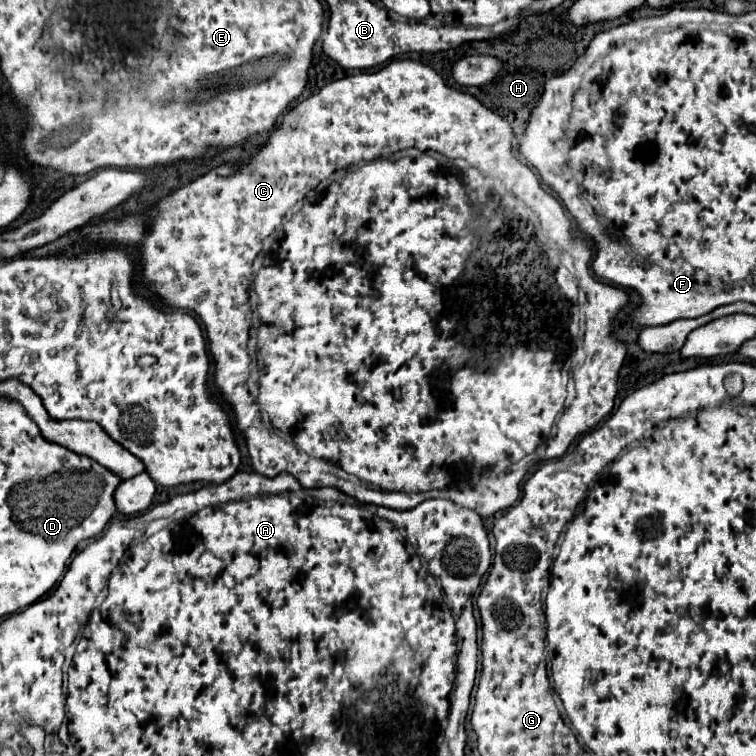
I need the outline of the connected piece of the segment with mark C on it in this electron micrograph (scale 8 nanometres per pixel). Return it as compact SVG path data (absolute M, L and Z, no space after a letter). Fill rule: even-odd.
M392 60L380 72L346 76L342 80L324 86L316 96L300 102L294 110L290 110L284 116L282 126L272 132L268 144L258 154L254 154L248 164L242 166L224 164L220 168L214 168L202 178L158 200L148 212L128 214L120 220L86 224L80 228L80 234L90 242L104 242L104 246L136 248L140 252L140 264L142 264L142 286L148 292L160 296L170 308L192 312L202 320L208 332L210 354L214 358L214 388L224 400L230 402L234 410L236 426L246 436L246 446L250 452L250 462L254 472L270 478L278 476L280 472L288 472L304 488L332 486L344 492L346 496L356 498L358 502L364 504L370 502L388 508L400 506L400 510L412 508L418 502L428 498L446 498L446 500L450 498L454 504L474 510L482 518L486 518L500 510L510 508L516 502L518 486L524 474L528 472L528 466L520 464L518 468L514 468L514 472L508 472L508 468L520 462L524 456L532 454L538 446L542 446L553 429L556 428L554 438L550 436L550 444L546 444L548 460L560 458L576 436L590 432L612 412L614 396L618 392L618 372L626 358L626 344L616 338L614 324L618 314L630 302L628 294L622 288L602 284L590 272L592 243L590 242L589 246L584 236L574 232L570 218L566 216L560 200L556 200L540 186L539 177L534 174L530 166L522 164L514 156L512 146L514 146L514 132L508 120L504 120L502 116L486 108L476 96L456 90L434 68L422 62ZM406 148L418 148L422 154L414 158L404 156L400 160L388 158L392 152L406 150ZM424 150L438 150L450 156L450 158L444 156L444 160L462 159L466 168L465 165L464 170L460 170L454 164L446 164L446 166L438 164L436 162L438 156L434 156L434 160L426 160ZM298 202L302 202L298 212L294 212L290 220L282 224L278 244L274 246L274 262L272 265L260 268L254 278L252 262L262 248L262 240L274 232L274 228L282 222L284 214ZM252 280L254 280L254 292L258 294L256 310L262 322L258 328L258 352L256 352L258 396L252 396L246 384L250 378L250 368L248 368L250 356L246 350L246 340L249 339L252 317L248 295ZM540 342L575 342L576 349L572 352L572 344L544 344L548 348L540 348Z

